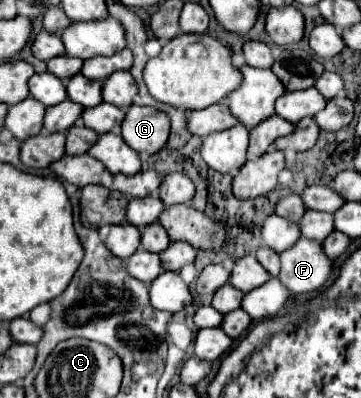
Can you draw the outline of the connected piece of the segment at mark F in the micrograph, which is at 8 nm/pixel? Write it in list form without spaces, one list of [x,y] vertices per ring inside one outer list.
[[[300,237],[296,245],[280,253],[282,269],[280,283],[292,293],[310,293],[326,283],[332,271],[332,261],[324,255],[322,245],[312,239]]]

